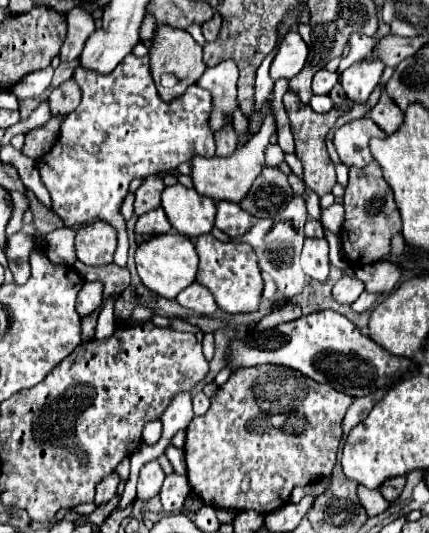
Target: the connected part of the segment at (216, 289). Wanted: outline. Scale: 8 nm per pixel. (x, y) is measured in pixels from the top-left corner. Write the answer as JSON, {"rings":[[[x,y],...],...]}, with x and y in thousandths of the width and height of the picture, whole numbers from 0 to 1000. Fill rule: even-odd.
{"rings":[[[476,439],[457,450],[457,469],[466,480],[457,529],[480,537],[499,559],[513,582],[550,589],[550,585],[592,585],[606,574],[611,555],[611,518],[606,503],[592,480],[592,469],[578,458],[564,454],[508,454],[494,439]]]}

